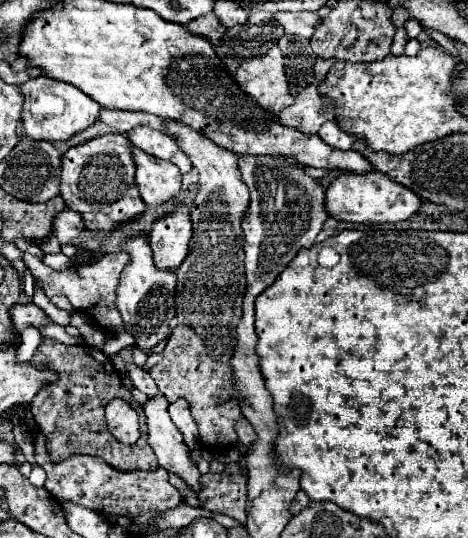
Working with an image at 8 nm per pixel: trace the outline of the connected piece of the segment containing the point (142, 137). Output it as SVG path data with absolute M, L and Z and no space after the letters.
M134 127L126 133L126 137L132 141L136 149L156 159L172 161L182 173L188 173L192 169L192 163L188 163L188 157L176 147L176 141L162 131L154 131L150 127Z

